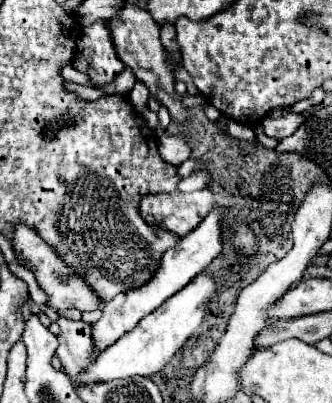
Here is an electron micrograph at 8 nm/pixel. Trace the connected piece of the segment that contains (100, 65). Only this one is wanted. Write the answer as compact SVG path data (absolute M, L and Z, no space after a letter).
M104 19L82 29L80 41L76 47L92 67L92 73L88 75L94 85L110 83L126 67L120 61L120 57L116 57L116 47L112 41L110 25Z

